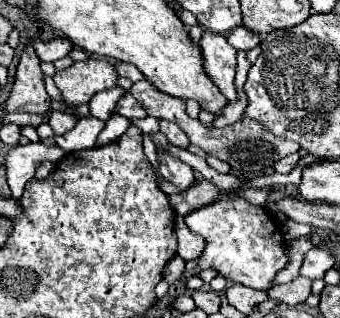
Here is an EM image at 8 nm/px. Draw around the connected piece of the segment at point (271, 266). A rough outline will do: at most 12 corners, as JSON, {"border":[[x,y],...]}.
{"border":[[165,150],[217,186],[221,198],[185,216],[205,238],[197,270],[269,290],[289,264],[279,224],[253,206],[243,172]]}

